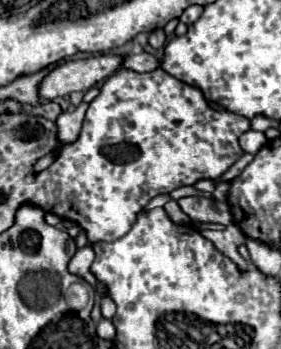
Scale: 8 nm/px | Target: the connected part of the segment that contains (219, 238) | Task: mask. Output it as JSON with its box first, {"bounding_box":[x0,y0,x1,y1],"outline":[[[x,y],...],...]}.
{"bounding_box":[201,224,247,272],"outline":[[[229,224],[225,230],[201,230],[201,234],[203,234],[207,240],[211,240],[213,246],[215,246],[221,254],[225,254],[227,258],[231,258],[241,272],[247,270],[247,262],[245,262],[245,260],[241,258],[241,254],[237,252],[237,246],[245,242],[245,236],[243,236],[243,232],[239,230],[237,224]]]}

